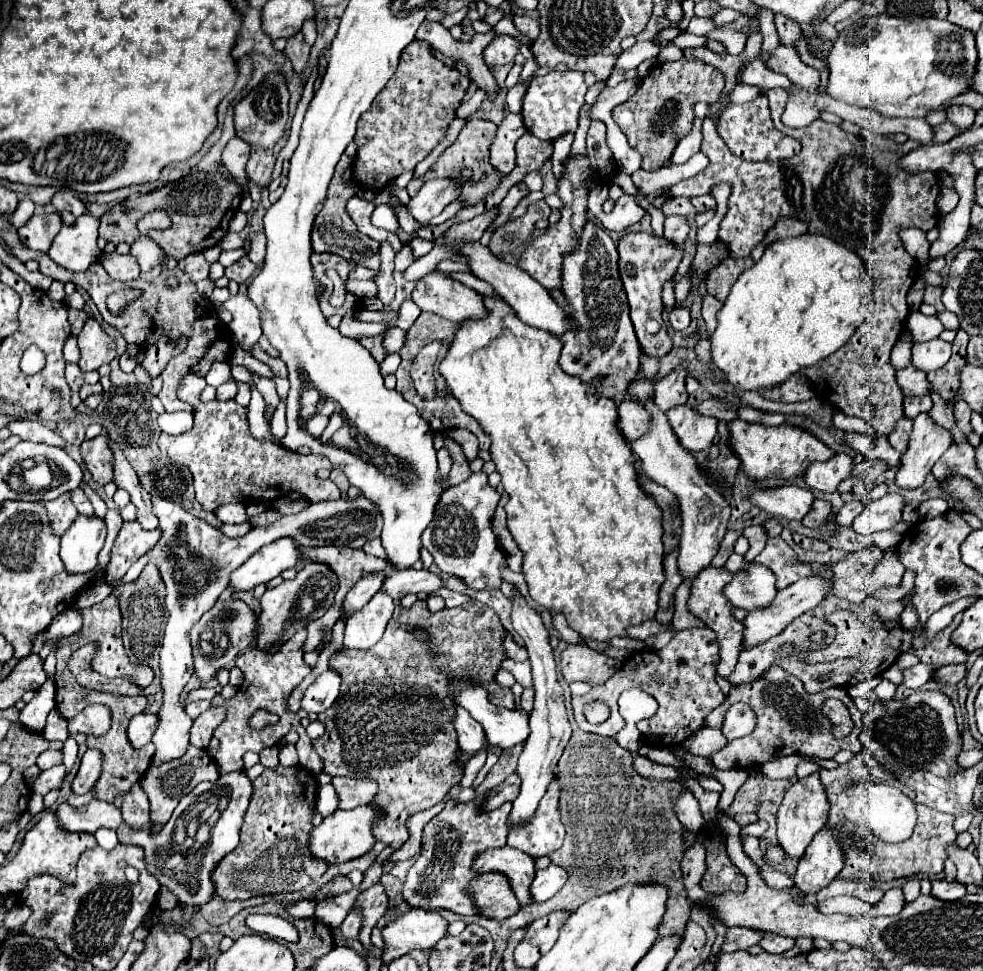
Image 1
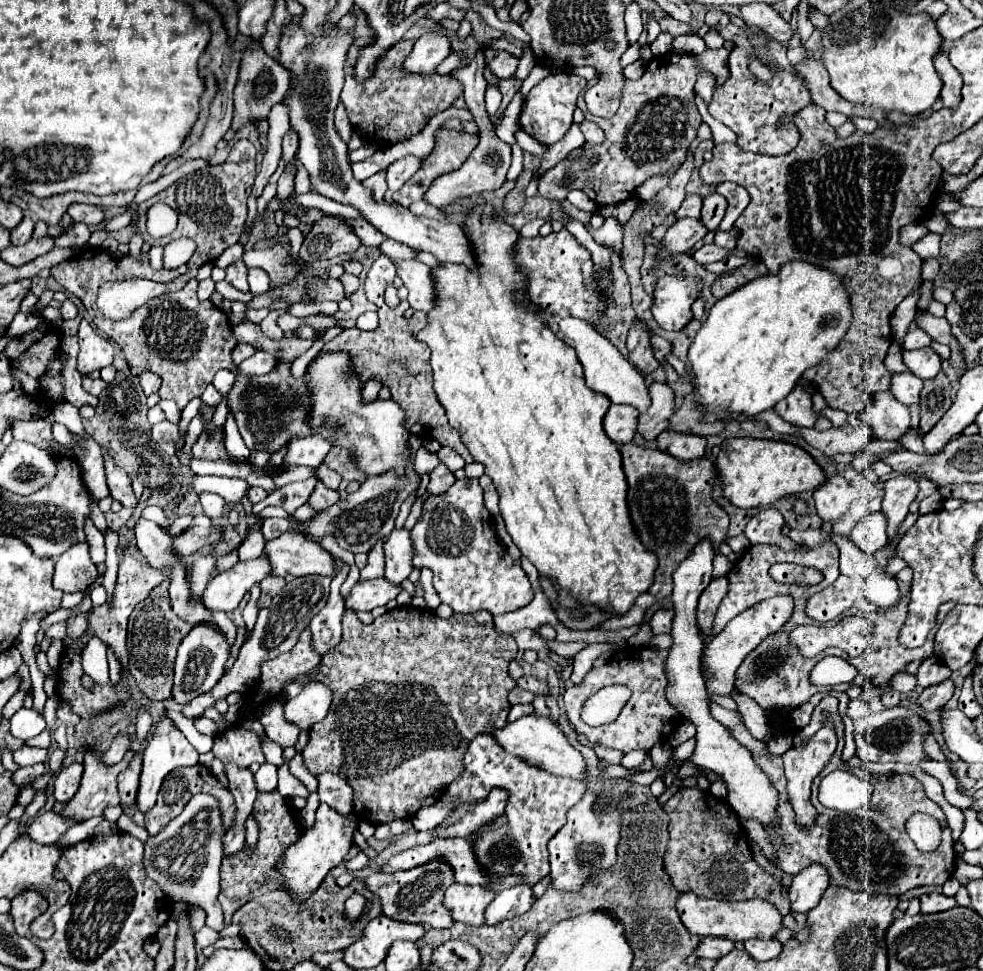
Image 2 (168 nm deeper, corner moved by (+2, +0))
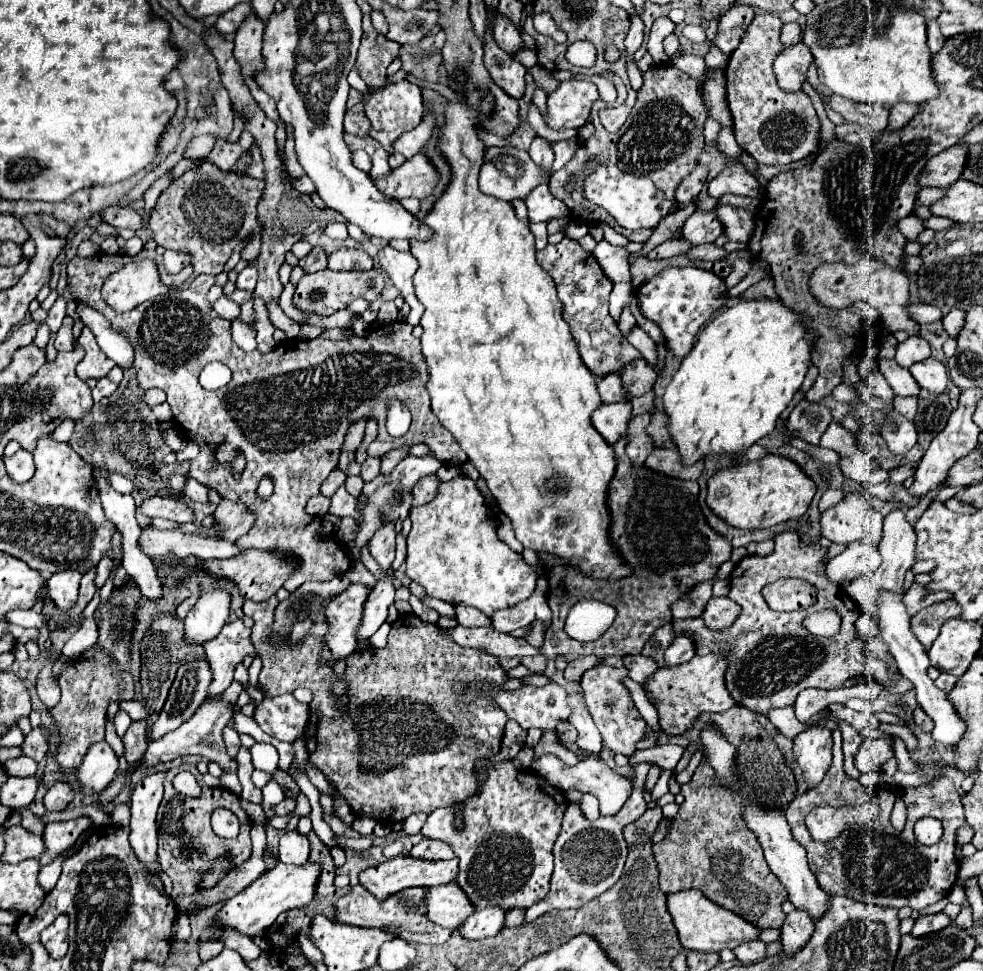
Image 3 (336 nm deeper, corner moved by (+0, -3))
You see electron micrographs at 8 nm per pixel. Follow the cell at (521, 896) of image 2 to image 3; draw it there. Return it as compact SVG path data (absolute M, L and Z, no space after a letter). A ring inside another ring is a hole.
M503 908L477 910L463 922L459 932L469 940L481 940L481 938L495 936L497 932L503 930L505 916L507 916L507 912L503 912Z

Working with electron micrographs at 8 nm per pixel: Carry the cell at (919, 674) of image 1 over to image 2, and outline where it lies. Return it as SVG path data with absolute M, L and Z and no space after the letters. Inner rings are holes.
M929 657L927 661L923 661L917 671L917 683L923 689L931 687L931 685L939 685L949 677L951 677L951 669L947 665L941 665L939 659L935 659L935 657Z

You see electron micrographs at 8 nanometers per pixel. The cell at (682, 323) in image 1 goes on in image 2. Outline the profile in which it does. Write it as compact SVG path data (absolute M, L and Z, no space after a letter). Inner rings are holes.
M663 275L653 289L653 319L661 329L681 331L691 319L691 305L699 297L703 281L691 275Z

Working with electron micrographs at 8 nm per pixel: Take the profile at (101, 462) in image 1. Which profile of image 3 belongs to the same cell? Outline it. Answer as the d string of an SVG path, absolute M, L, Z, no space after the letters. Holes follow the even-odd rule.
M151 496L145 498L139 506L143 516L149 518L165 518L175 522L193 522L193 512L187 508L187 504L173 496Z

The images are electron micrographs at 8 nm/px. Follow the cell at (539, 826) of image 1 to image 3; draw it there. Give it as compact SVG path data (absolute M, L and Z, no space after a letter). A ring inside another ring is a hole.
M489 758L475 760L475 768L483 768L487 780L479 788L477 794L467 798L465 802L453 804L451 808L439 808L427 816L423 826L423 836L443 840L451 844L455 856L459 858L459 876L457 884L467 892L469 900L477 908L501 906L501 908L529 908L537 904L549 890L549 878L553 872L553 844L561 832L561 818L565 808L569 806L565 794L559 788L547 784L547 780L533 770L517 770L513 762L493 762ZM461 810L461 816L457 816ZM455 820L463 820L463 828L455 826Z

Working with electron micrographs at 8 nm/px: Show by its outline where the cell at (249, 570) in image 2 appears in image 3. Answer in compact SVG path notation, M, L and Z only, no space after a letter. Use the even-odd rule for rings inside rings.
M213 588L203 592L185 618L185 638L197 644L215 638L229 618L229 606L231 594L227 590Z

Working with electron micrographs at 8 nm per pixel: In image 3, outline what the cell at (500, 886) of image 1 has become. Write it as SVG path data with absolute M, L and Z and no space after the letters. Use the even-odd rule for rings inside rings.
M447 884L447 886L433 886L429 890L429 906L427 916L431 922L447 928L457 930L471 912L475 912L475 906L467 900L467 894L459 884Z

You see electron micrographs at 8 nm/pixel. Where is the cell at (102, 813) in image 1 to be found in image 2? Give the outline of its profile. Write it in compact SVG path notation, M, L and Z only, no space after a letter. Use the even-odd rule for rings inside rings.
M43 811L39 813L33 823L27 827L27 835L31 841L41 843L41 845L53 845L71 825L65 825L61 821L61 813L53 811Z

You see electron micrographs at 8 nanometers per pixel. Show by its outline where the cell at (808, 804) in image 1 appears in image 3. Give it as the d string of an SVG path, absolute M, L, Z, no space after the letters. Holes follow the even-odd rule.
M813 726L795 738L793 756L801 766L803 778L809 788L819 784L827 774L827 768L831 768L831 746L833 738L827 726Z

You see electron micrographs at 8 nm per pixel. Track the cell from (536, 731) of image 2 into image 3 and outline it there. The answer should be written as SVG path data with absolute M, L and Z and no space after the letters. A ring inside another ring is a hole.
M543 754L539 758L533 758L531 768L539 776L543 776L551 786L555 786L555 788L559 788L563 792L569 790L569 788L575 788L579 792L595 794L599 798L599 806L601 806L601 814L603 816L617 814L619 808L625 804L625 800L631 794L631 780L629 778L623 778L623 776L615 774L605 762L597 762L595 759L586 759L583 762L577 762L575 766L569 766L559 756L555 756L555 754Z

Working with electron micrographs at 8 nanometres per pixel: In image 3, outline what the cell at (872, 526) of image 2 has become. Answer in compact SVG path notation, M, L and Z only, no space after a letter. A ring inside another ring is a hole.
M863 538L827 562L827 576L835 584L861 576L873 576L873 572L879 568L879 560L881 556L877 546L869 538Z

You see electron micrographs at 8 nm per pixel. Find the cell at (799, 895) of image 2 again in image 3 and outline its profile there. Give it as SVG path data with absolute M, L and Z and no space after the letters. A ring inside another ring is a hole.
M795 908L791 914L787 914L785 924L781 926L781 940L783 940L783 952L793 954L799 950L813 934L815 920L809 912Z

